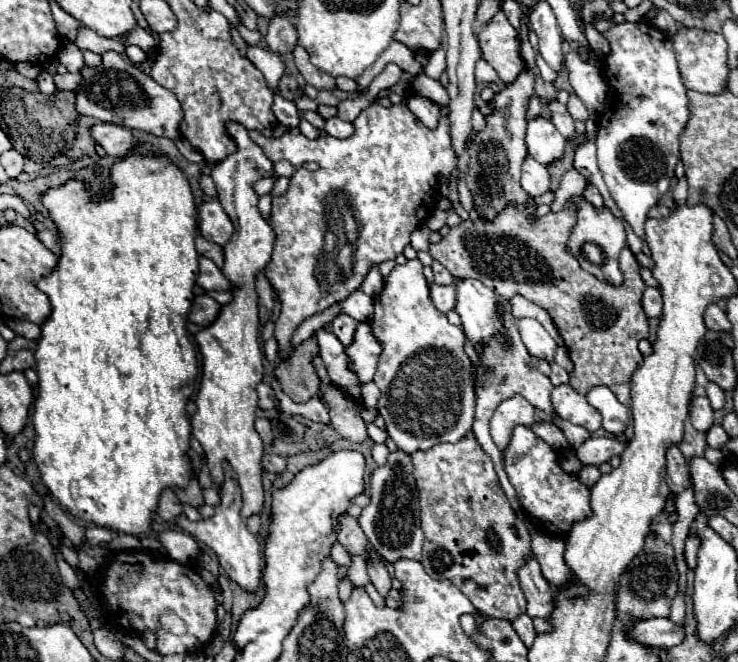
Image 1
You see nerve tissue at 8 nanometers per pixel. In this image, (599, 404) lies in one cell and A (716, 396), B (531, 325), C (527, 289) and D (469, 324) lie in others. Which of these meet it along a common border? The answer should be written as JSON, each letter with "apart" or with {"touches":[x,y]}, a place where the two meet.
{"A":"apart","B":"apart","C":{"touches":[610,391]},"D":"apart"}

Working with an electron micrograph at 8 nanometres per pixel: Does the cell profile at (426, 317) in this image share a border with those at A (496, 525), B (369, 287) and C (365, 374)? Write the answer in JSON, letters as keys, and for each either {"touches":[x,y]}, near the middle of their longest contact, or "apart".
{"A":{"touches":[438,443]},"B":{"touches":[382,287]},"C":{"touches":[379,346]}}

